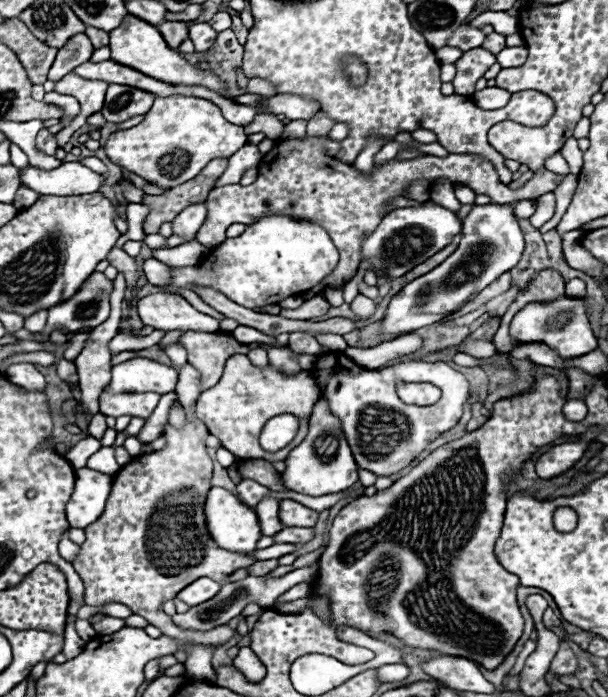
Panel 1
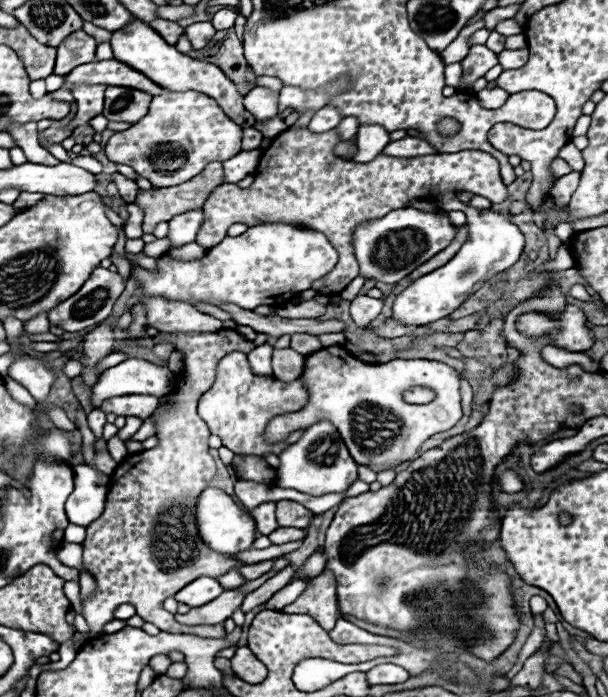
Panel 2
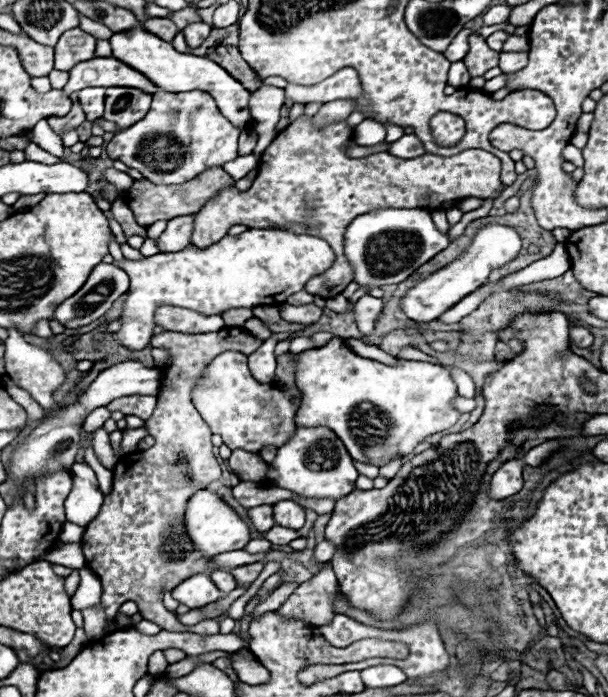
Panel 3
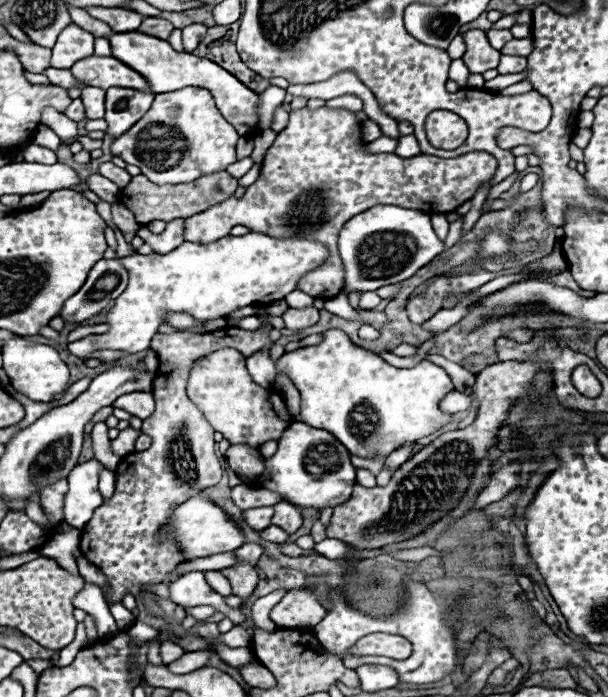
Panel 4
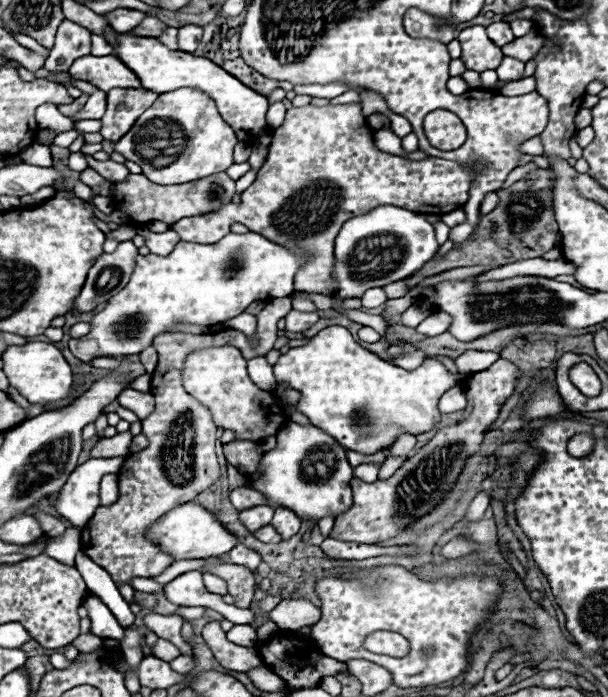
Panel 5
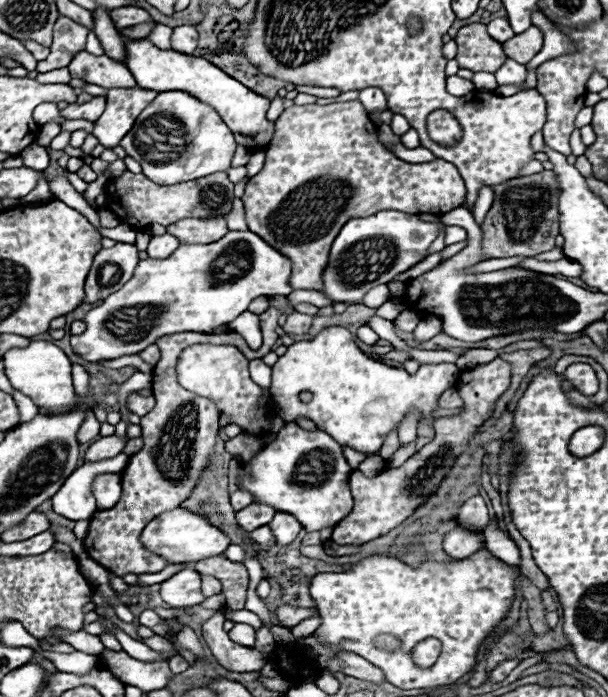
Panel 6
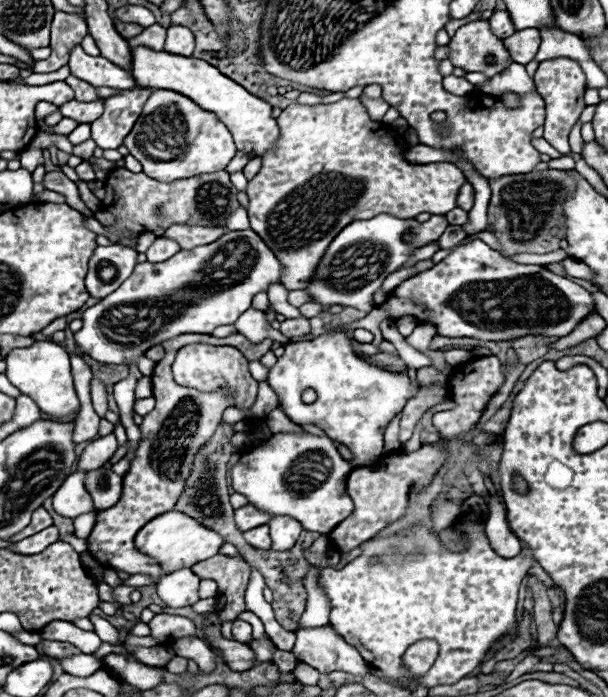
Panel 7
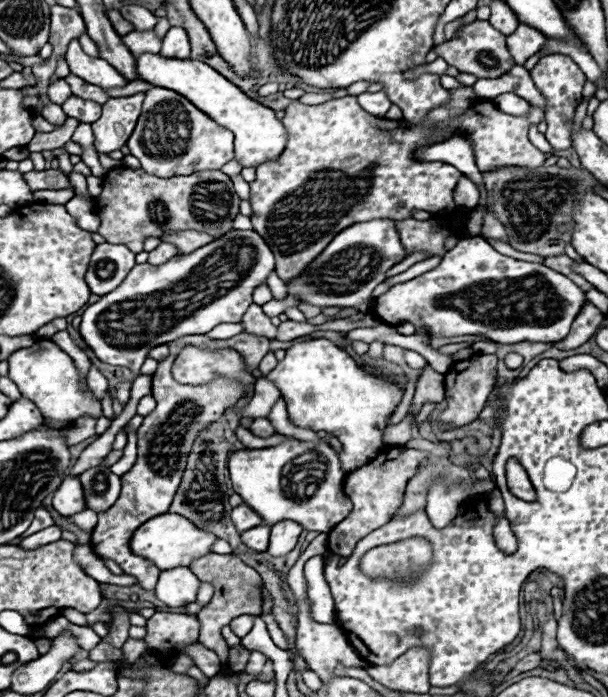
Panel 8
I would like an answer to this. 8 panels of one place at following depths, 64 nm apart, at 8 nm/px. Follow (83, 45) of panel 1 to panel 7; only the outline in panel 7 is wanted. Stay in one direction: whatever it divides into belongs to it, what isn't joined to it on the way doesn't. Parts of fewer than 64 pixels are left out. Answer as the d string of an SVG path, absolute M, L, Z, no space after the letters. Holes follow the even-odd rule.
M54 12L52 20L52 34L50 34L50 48L52 54L46 60L40 60L32 66L32 72L38 74L48 74L58 70L68 62L68 52L72 46L80 44L80 40L88 34L86 20L78 14L68 14L68 12Z

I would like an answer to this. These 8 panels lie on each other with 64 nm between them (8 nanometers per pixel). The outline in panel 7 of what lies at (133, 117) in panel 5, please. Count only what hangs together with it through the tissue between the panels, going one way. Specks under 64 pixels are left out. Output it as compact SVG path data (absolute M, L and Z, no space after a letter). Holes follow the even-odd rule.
M150 88L122 90L116 96L106 98L104 114L92 122L92 140L102 150L116 150L132 130L134 122L142 114L144 100L152 94Z

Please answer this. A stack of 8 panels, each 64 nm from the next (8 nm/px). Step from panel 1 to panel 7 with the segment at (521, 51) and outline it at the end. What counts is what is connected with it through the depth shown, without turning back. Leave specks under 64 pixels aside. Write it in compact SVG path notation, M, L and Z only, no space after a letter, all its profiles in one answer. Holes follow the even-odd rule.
M510 64L504 72L496 74L490 78L486 84L474 86L476 92L482 92L486 96L500 96L504 92L514 92L514 94L530 94L534 92L534 80L528 76L524 66L520 64Z

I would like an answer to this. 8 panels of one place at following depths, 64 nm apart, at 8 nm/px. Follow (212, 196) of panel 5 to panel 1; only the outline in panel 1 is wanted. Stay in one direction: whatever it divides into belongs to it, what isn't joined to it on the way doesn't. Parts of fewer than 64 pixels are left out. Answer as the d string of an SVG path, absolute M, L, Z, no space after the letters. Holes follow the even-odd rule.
M216 158L196 178L180 186L174 186L158 196L144 194L142 204L150 208L150 214L146 216L146 222L144 222L144 232L156 234L164 222L170 222L184 208L204 202L208 192L214 188L218 176L222 176L222 172L226 170L226 164L228 164L226 158Z

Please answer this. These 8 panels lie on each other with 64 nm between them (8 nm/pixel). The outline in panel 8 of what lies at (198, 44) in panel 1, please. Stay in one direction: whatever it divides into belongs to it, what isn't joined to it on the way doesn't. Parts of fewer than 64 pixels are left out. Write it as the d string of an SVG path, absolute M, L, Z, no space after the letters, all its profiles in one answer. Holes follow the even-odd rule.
M176 26L176 28L168 30L168 34L162 40L160 56L164 56L164 58L180 58L180 60L186 60L190 56L190 42L188 42L188 36L186 36L184 28Z

